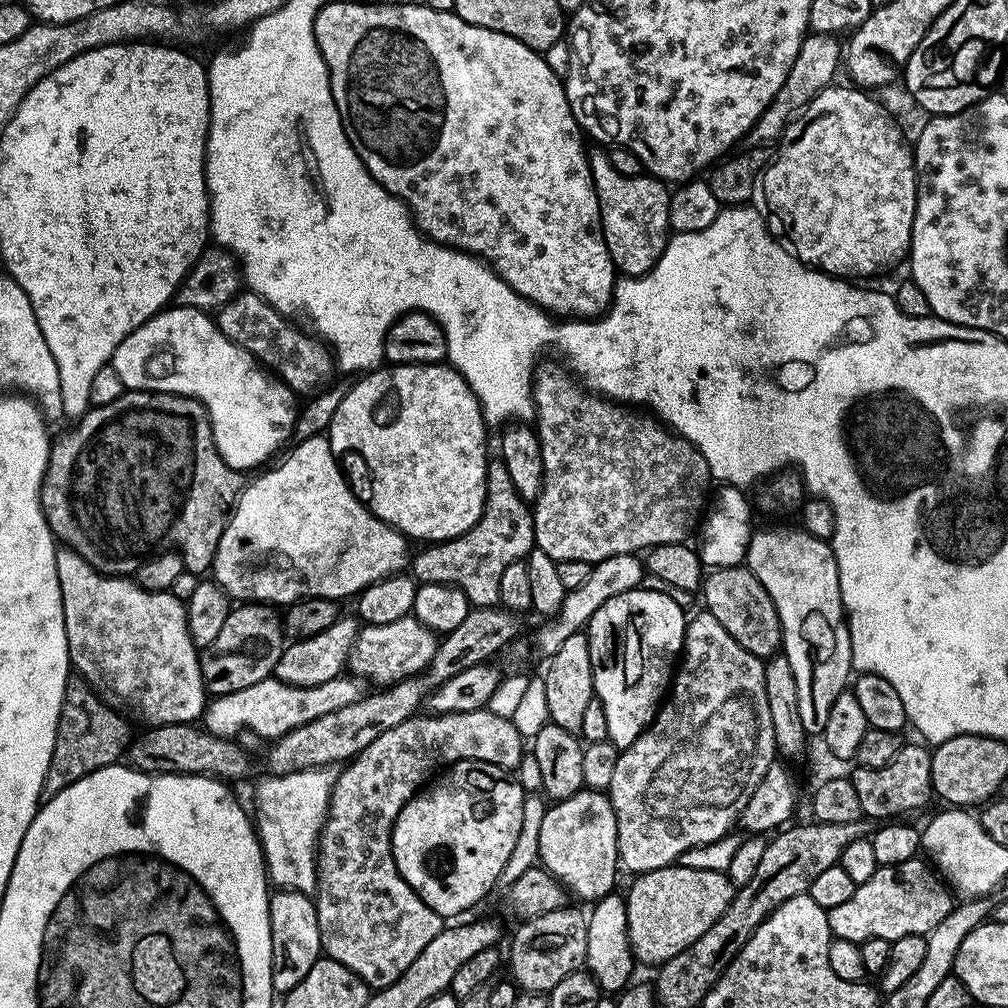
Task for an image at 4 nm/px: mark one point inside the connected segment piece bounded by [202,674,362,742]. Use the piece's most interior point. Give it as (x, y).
(271, 708)

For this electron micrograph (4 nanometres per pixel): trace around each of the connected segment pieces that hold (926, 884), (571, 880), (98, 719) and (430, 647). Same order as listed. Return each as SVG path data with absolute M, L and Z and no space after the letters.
M917 858L901 864L885 864L877 867L876 873L866 882L856 885L854 894L850 894L847 902L827 909L828 928L837 940L849 940L861 945L870 938L886 938L894 941L903 936L923 936L934 930L946 914L954 907L954 896L947 883L938 875L931 863Z
M581 790L570 798L557 800L545 811L542 830L538 834L539 863L557 877L569 893L577 892L584 900L595 902L609 895L616 884L618 853L616 850L616 819L612 803L600 790Z
M69 679L60 711L54 754L46 770L43 795L49 797L58 794L86 774L117 763L125 755L134 736L123 718L117 709L100 699L85 680Z
M415 616L398 618L398 622L386 622L386 626L369 624L356 633L356 641L348 655L347 667L352 668L351 675L361 681L373 680L376 686L387 686L405 680L407 676L416 676L434 658L438 643L437 633Z

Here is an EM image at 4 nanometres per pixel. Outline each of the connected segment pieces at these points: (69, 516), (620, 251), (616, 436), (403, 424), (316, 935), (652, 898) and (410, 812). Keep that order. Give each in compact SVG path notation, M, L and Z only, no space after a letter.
M125 391L114 402L98 404L89 407L88 413L75 421L73 432L60 436L51 441L48 450L48 465L44 471L44 481L40 487L40 509L44 511L44 517L48 520L48 528L53 537L63 547L74 550L83 560L90 562L100 572L107 576L131 577L140 565L150 556L155 556L165 550L179 552L184 560L184 567L189 573L207 573L212 566L212 559L218 550L218 542L222 538L222 530L228 524L228 517L236 503L240 499L240 493L246 487L241 473L232 468L218 454L216 443L212 437L212 423L208 420L208 412L203 406L190 396L173 396L167 392L138 392Z
M607 151L588 152L588 165L592 175L592 185L598 198L600 221L604 231L606 250L617 273L628 278L645 276L662 258L668 245L668 198L670 188L663 180L651 174L627 176L618 174L610 166Z
M548 372L545 376L537 375L534 380L534 424L540 437L542 466L544 467L544 488L532 508L532 521L536 535L535 547L546 550L546 554L550 554L550 558L557 562L586 562L593 565L599 560L605 560L618 554L626 554L627 552L636 554L641 550L656 548L660 544L678 544L687 541L692 527L695 524L697 527L706 508L704 495L708 492L708 484L710 485L706 458L702 458L700 451L689 440L684 439L675 431L669 430L655 415L635 416L632 413L635 411L625 410L619 403L601 398L596 394L589 394L587 391L584 391L585 393L568 392L571 388L571 378L563 376L560 372Z
M447 363L439 364L393 364L380 366L367 374L361 375L360 380L351 389L345 391L342 402L338 402L338 410L334 414L334 422L330 422L326 433L332 453L337 458L343 457L343 452L353 452L360 456L352 464L356 476L360 480L368 480L368 496L366 503L368 509L382 522L386 522L391 528L396 528L406 538L413 541L439 542L442 540L454 540L456 537L466 534L478 522L478 518L484 509L484 499L488 493L488 432L484 412L480 408L478 398L470 390L470 386L460 377L459 372Z
M276 890L269 895L268 913L270 914L270 942L272 957L270 958L270 978L272 991L283 994L294 990L306 974L310 974L310 966L321 959L320 931L318 930L318 914L315 899L306 892Z
M669 864L666 868L639 873L626 891L628 941L637 961L659 966L686 946L698 942L730 906L734 885L724 872Z
M459 760L443 774L437 775L431 786L408 800L394 822L394 862L405 882L439 916L456 916L474 907L488 891L496 888L498 874L502 874L502 866L506 866L506 858L510 858L510 850L514 850L514 842L518 842L518 830L522 830L522 806L526 795L519 779L512 777L511 780L508 776L511 775L505 769L490 762Z

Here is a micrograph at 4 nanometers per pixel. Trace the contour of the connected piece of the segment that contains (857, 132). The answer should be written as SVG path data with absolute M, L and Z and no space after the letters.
M829 86L823 88L819 94L811 100L804 109L800 111L799 116L788 125L788 129L785 130L784 135L780 137L778 141L778 147L780 149L776 152L776 161L769 166L768 169L763 169L762 172L762 192L764 188L764 200L768 203L768 208L773 212L774 215L780 219L782 227L788 231L787 243L790 245L791 251L794 253L797 260L801 260L804 264L808 265L809 268L817 269L821 272L827 272L829 276L835 276L837 278L856 278L852 276L876 276L879 272L888 272L895 264L905 263L906 257L909 255L912 246L912 223L914 222L914 214L916 213L916 161L914 159L913 149L910 147L909 141L905 140L902 130L898 130L898 126L894 122L894 118L890 118L890 114L884 109L883 104L880 103L879 99L873 98L872 100L867 91L861 90L856 86L847 86L848 88L836 88L837 86Z

